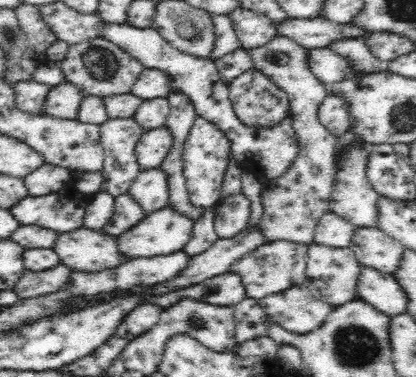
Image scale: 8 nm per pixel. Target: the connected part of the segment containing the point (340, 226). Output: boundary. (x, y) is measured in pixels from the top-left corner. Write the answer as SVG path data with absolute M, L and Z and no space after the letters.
M329 211L317 224L313 242L334 248L348 248L357 229L355 224Z

